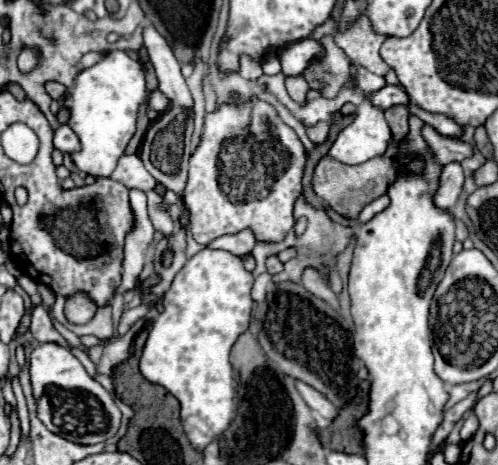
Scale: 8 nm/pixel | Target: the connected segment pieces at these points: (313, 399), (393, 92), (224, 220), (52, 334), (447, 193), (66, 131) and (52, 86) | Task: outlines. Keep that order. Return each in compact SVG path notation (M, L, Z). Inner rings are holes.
M296 382L296 388L300 392L300 396L304 398L304 402L310 406L310 410L314 412L314 420L320 428L328 428L330 422L338 416L338 408L328 402L320 392L316 392L312 386L304 384L304 382Z
M384 86L374 96L368 94L368 100L372 100L374 104L404 104L404 106L408 106L408 102L410 102L410 98L402 86Z
M252 98L252 100L248 100L248 102L240 102L240 104L236 104L236 102L220 104L214 112L208 112L208 114L204 116L204 128L202 128L200 144L196 146L194 154L190 156L188 192L184 194L186 206L190 208L190 234L192 234L192 238L194 238L198 244L206 246L208 242L212 242L212 240L218 238L218 236L224 236L224 234L236 234L236 232L249 228L252 230L258 241L277 243L283 240L286 234L290 232L290 228L294 226L294 216L292 216L292 212L294 212L294 202L302 196L302 176L304 176L306 160L308 160L306 148L304 148L304 144L300 142L300 138L296 136L296 132L294 132L290 126L286 126L286 124L280 120L280 116L278 116L278 112L274 110L274 106L270 106L270 104L264 102L264 100ZM260 188L266 188L268 192L262 196L262 190L260 190Z
M38 304L32 311L32 324L30 324L30 332L38 342L54 342L60 344L64 348L70 348L70 344L58 334L58 330L52 326L48 312Z
M450 162L444 166L442 176L440 176L440 186L438 192L434 196L436 206L440 208L452 208L462 192L462 184L464 184L464 172L460 162Z
M62 124L56 132L54 132L54 148L58 148L60 152L76 152L80 150L80 144L78 144L78 138L76 134L72 132L72 128L68 124Z
M48 82L48 84L46 84L46 90L48 90L48 94L50 94L54 100L58 100L58 102L62 102L62 100L68 98L68 90L66 90L64 86L60 86L58 82Z

